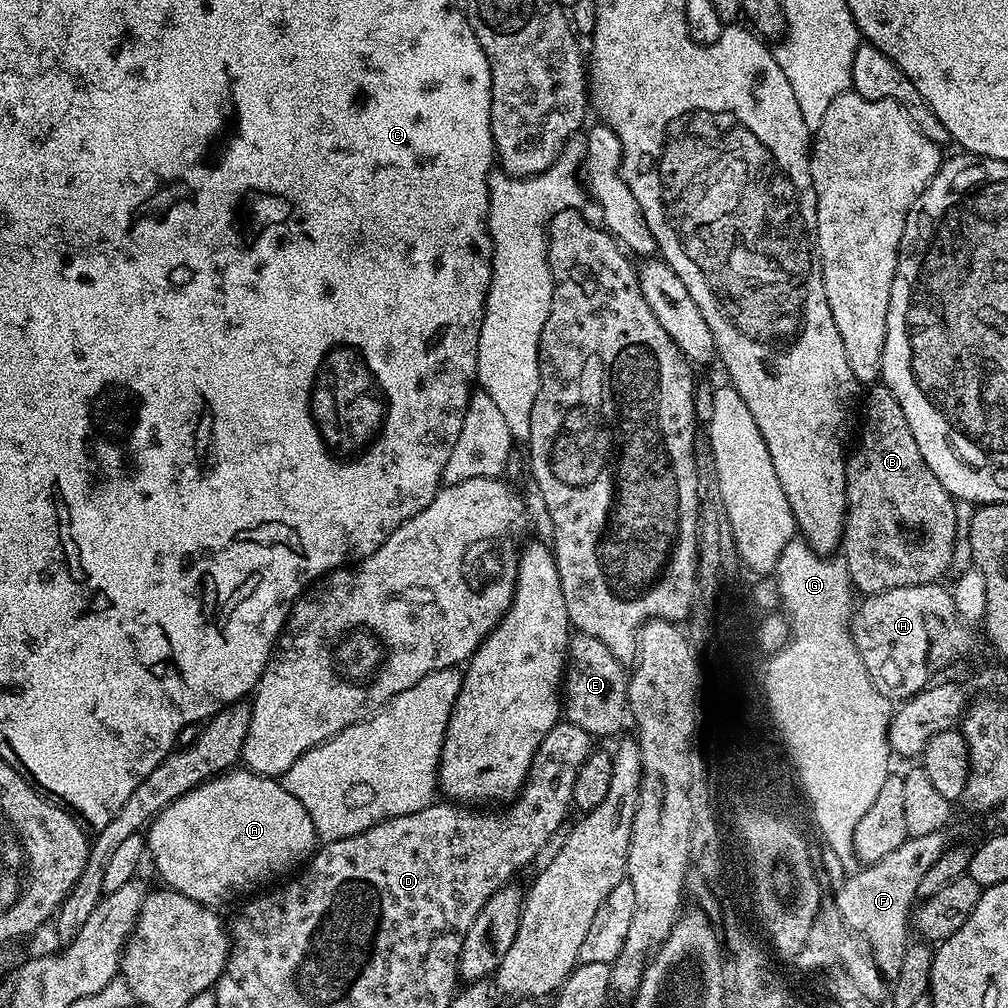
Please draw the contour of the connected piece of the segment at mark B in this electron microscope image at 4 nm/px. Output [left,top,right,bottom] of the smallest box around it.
[842,386,958,594]

